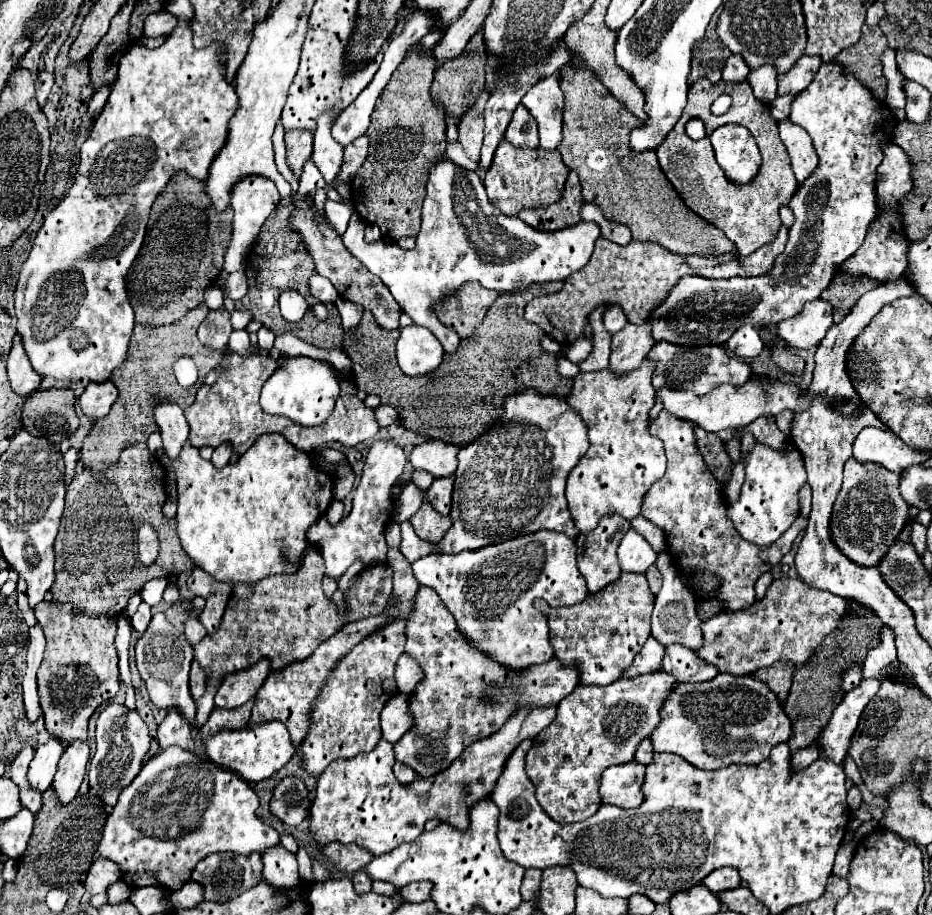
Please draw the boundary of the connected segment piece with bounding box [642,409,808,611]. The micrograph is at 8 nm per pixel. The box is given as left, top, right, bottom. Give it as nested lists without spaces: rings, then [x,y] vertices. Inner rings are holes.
[[[664,409],[656,419],[648,421],[650,435],[658,437],[664,443],[668,469],[664,477],[658,479],[646,493],[642,515],[664,529],[670,557],[682,571],[686,571],[688,575],[696,571],[710,571],[720,577],[722,589],[716,593],[716,597],[724,601],[726,611],[746,609],[754,603],[756,579],[782,561],[798,533],[806,529],[808,519],[798,517],[788,533],[784,533],[780,541],[774,541],[768,547],[756,547],[736,535],[736,529],[732,529],[728,517],[724,517],[726,499],[720,489],[716,489],[716,479],[708,473],[706,463],[696,449],[694,427],[694,423],[672,417]]]

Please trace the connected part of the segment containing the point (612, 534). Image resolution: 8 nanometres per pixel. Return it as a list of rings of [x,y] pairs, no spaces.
[[[610,513],[606,517],[600,519],[598,527],[592,529],[592,533],[580,533],[576,537],[576,545],[578,545],[578,569],[582,573],[582,577],[586,579],[586,587],[588,593],[598,593],[600,589],[604,589],[604,585],[614,583],[620,577],[620,565],[618,565],[618,557],[616,557],[616,549],[622,541],[622,537],[626,535],[626,531],[630,529],[630,521],[622,519],[616,513]]]

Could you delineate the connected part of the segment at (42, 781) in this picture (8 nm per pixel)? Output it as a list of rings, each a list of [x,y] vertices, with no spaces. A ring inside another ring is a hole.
[[[52,737],[46,745],[36,747],[36,755],[30,763],[30,771],[28,771],[28,781],[32,787],[46,791],[52,785],[52,779],[56,775],[56,767],[58,761],[64,753],[64,743],[58,737]]]

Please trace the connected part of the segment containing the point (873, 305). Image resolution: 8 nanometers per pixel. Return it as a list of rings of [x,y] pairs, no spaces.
[[[900,277],[900,281],[888,281],[884,285],[878,285],[876,289],[862,295],[858,299],[856,307],[838,325],[832,325],[828,329],[826,337],[822,339],[822,343],[816,351],[816,369],[814,369],[812,389],[820,389],[820,393],[836,393],[836,397],[858,397],[858,393],[852,387],[852,381],[848,377],[848,371],[846,371],[846,355],[848,355],[852,343],[856,341],[856,337],[860,335],[860,331],[868,325],[868,321],[872,321],[872,317],[886,303],[892,303],[892,301],[896,301],[900,297],[908,297],[908,295],[916,295],[916,291],[912,291],[912,285],[908,285],[908,281],[904,277]]]

